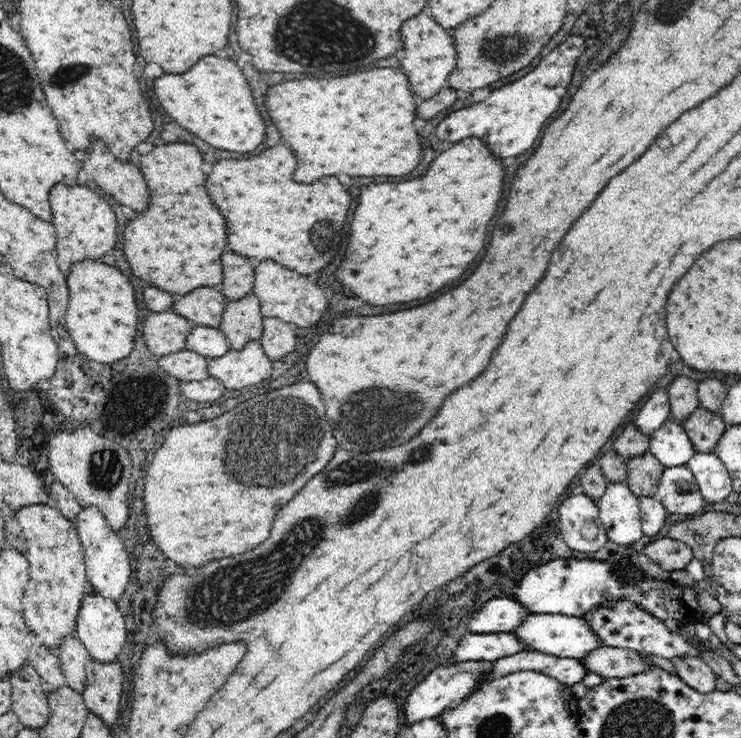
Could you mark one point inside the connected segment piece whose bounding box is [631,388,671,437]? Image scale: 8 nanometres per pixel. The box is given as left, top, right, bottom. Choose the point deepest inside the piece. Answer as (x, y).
(651, 417)

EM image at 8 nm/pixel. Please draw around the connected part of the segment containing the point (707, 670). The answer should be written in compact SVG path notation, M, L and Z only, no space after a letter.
M680 656L670 661L675 666L677 675L694 690L708 694L716 689L717 674L701 658Z

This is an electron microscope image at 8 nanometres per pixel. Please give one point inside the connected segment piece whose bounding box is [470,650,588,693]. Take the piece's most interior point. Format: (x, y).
(568, 671)

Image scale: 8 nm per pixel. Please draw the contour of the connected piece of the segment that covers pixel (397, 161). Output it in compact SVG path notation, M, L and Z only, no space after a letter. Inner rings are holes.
M378 68L378 70L370 70L370 72L358 72L358 74L350 74L350 76L342 76L342 78L328 78L328 80L314 80L314 78L304 78L304 80L290 80L284 84L276 84L268 90L266 96L266 110L268 116L272 118L274 126L280 130L280 134L286 136L286 140L290 142L296 158L298 158L298 168L294 172L294 180L296 182L314 182L316 178L322 176L336 176L336 174L350 174L350 176L406 176L410 172L414 172L414 168L422 162L422 146L420 146L420 136L414 130L414 120L416 120L416 100L414 94L408 86L408 78L402 70L394 70L394 68Z

